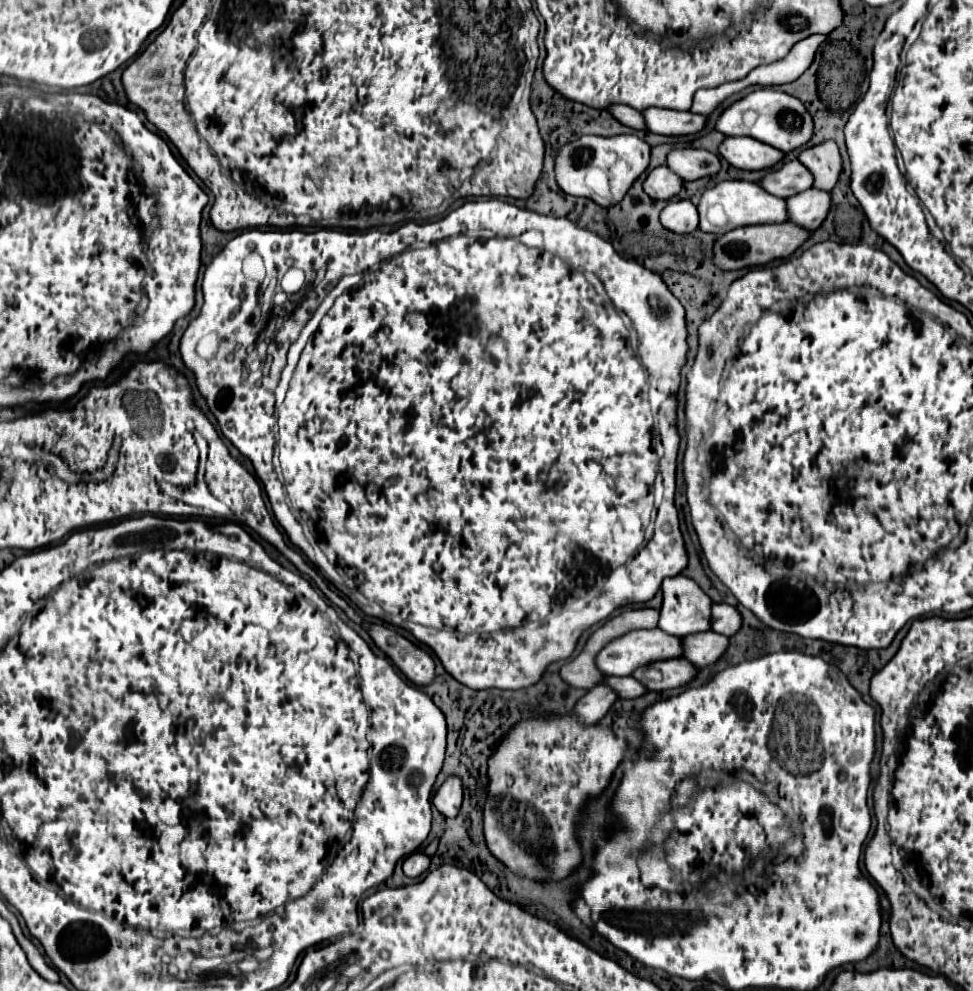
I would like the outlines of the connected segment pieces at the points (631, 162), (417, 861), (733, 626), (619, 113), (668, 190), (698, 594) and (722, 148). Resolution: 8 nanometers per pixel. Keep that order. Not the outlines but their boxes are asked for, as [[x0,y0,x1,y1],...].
[[554,134,650,208],[402,852,430,878],[712,604,740,636],[608,104,646,130],[644,166,682,200],[658,574,712,636],[718,136,782,170]]

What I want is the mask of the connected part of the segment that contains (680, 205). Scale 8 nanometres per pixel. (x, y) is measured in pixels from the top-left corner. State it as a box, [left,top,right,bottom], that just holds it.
[660,200,698,234]

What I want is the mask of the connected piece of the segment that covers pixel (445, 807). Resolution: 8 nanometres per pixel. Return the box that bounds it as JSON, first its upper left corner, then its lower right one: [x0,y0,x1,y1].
[432,774,464,818]

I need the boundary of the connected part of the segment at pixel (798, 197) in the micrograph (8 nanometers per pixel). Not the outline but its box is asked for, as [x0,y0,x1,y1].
[786,188,830,230]

